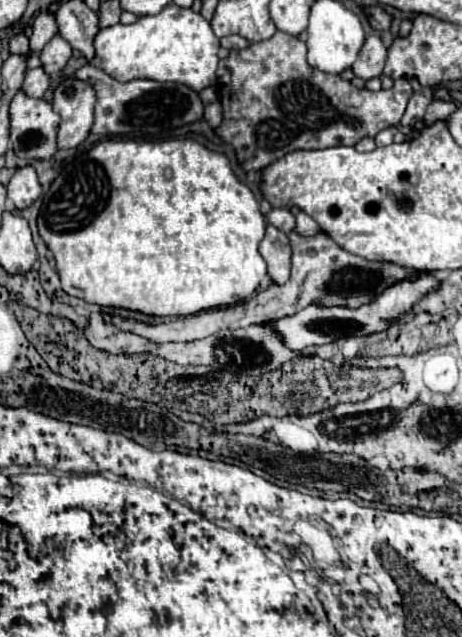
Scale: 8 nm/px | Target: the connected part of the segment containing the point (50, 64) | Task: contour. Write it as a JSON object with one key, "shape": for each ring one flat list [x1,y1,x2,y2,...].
{"shape":[[56,34,46,46,44,50,40,52,40,60,42,60,42,66,48,74,58,74,70,60,72,56,72,46,60,36]]}

